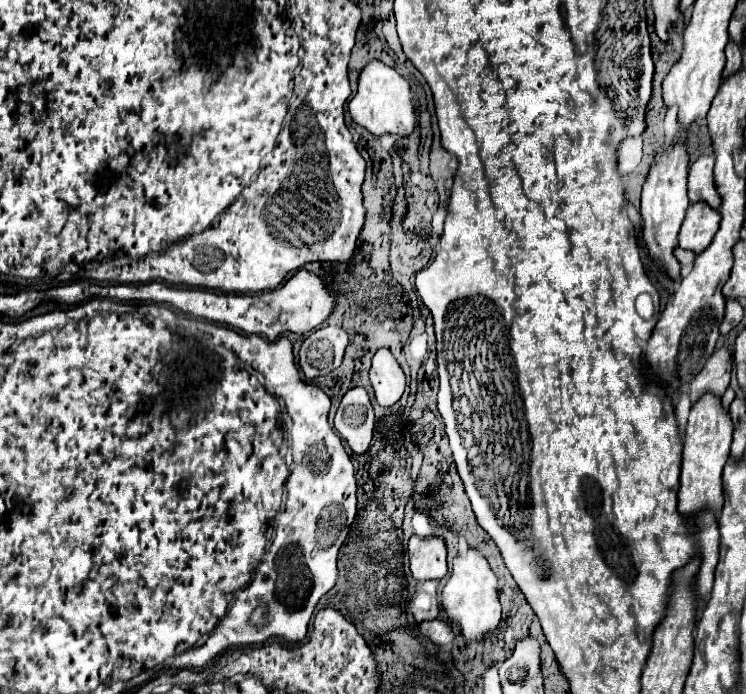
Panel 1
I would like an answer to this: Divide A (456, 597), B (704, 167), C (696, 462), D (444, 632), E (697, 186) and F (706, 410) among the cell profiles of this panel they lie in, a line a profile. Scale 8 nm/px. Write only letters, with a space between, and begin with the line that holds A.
A
B E
C F
D

